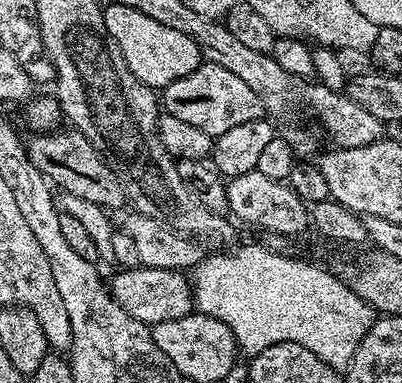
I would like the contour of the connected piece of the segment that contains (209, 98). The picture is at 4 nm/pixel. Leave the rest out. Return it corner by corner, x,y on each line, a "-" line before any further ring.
207,61
201,62
194,73
186,73
186,77
178,77
178,81
163,88
162,107
167,114
187,121
213,137
226,133
226,129
234,129
234,125
246,125
266,115
258,93
254,93
246,81
222,69
222,65

